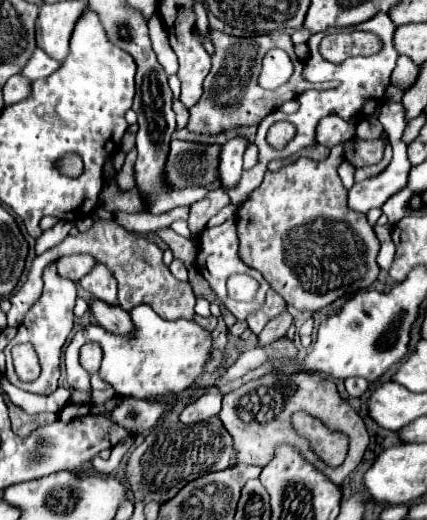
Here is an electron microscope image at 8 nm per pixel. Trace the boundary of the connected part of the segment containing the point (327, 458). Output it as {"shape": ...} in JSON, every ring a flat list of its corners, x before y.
{"shape":[[296,413,292,417,292,427,300,437,304,437,310,449,330,467,338,467,348,451,348,437,340,431,326,427,320,419,308,413]]}

